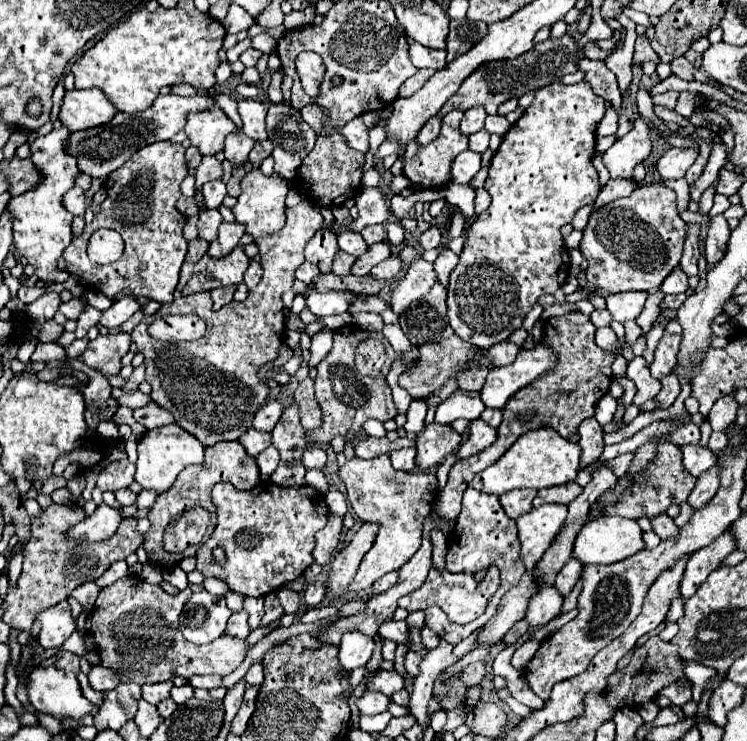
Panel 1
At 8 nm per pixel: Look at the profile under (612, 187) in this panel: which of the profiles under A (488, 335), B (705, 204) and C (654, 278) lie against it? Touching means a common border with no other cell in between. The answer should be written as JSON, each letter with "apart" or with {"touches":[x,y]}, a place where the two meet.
{"A":{"touches":[595,197]},"B":"apart","C":{"touches":[618,198]}}

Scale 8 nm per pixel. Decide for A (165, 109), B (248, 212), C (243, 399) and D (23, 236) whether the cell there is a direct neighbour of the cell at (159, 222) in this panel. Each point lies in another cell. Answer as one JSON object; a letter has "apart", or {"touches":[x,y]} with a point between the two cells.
{"A":{"touches":[135,152]},"B":"apart","C":{"touches":[170,301]},"D":{"touches":[68,246]}}

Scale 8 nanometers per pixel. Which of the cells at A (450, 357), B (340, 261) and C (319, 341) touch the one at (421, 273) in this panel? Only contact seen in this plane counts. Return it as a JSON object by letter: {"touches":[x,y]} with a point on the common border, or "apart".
{"A":"apart","B":"apart","C":"apart"}

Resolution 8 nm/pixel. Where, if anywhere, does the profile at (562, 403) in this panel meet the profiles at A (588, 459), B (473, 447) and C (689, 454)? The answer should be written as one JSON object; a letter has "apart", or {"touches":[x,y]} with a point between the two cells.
{"A":{"touches":[582,422]},"B":{"touches":[483,449]},"C":"apart"}

